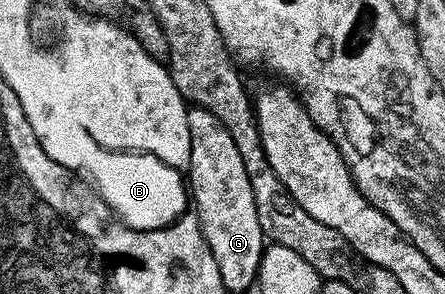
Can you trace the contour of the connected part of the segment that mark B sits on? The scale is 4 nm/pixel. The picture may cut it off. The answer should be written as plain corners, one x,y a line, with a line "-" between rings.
96,147
95,157
96,167
88,167
84,175
124,226
134,231
160,231
187,214
190,195
185,178
160,158
140,152
100,150
100,147

